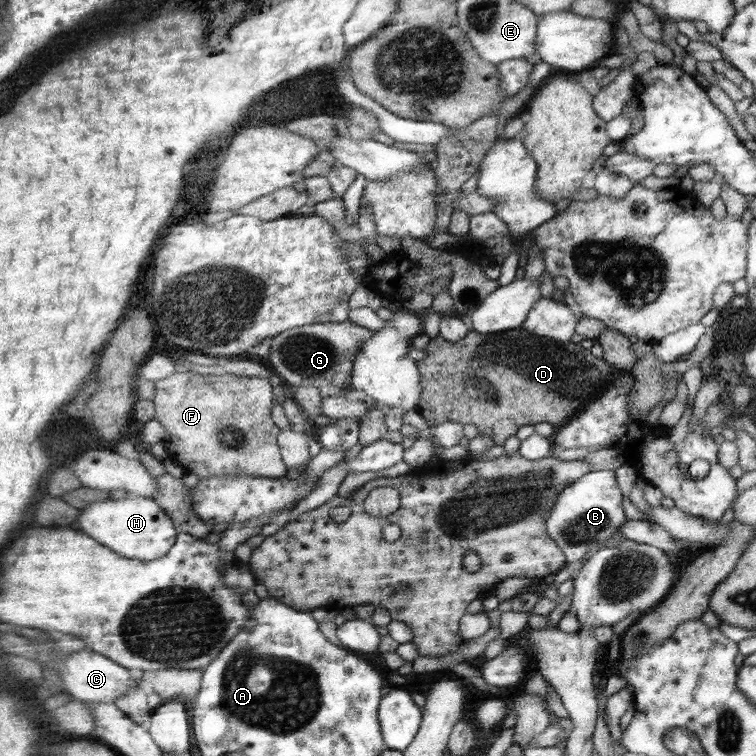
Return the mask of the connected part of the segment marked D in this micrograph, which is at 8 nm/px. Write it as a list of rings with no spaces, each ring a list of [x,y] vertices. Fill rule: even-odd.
[[[524,329],[502,331],[502,334],[492,333],[492,364],[488,360],[488,344],[490,335],[468,331],[468,334],[454,344],[441,336],[431,338],[426,348],[426,357],[420,362],[428,366],[420,366],[422,373],[421,384],[425,390],[421,402],[416,408],[424,415],[431,426],[436,427],[446,422],[456,422],[462,425],[475,425],[480,435],[494,439],[502,446],[506,440],[514,437],[517,432],[528,425],[546,422],[554,428],[564,427],[582,409],[600,398],[609,387],[618,368],[614,367],[603,357],[597,358],[590,350],[573,341],[536,336]],[[440,376],[454,376],[458,380],[440,380]]]

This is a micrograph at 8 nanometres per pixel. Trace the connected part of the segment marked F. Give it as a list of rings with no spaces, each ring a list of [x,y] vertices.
[[[195,368],[179,369],[176,374],[155,381],[154,419],[166,428],[165,447],[185,472],[207,476],[264,476],[272,479],[287,474],[280,458],[277,436],[281,429],[273,421],[274,403],[269,378],[202,375]]]

